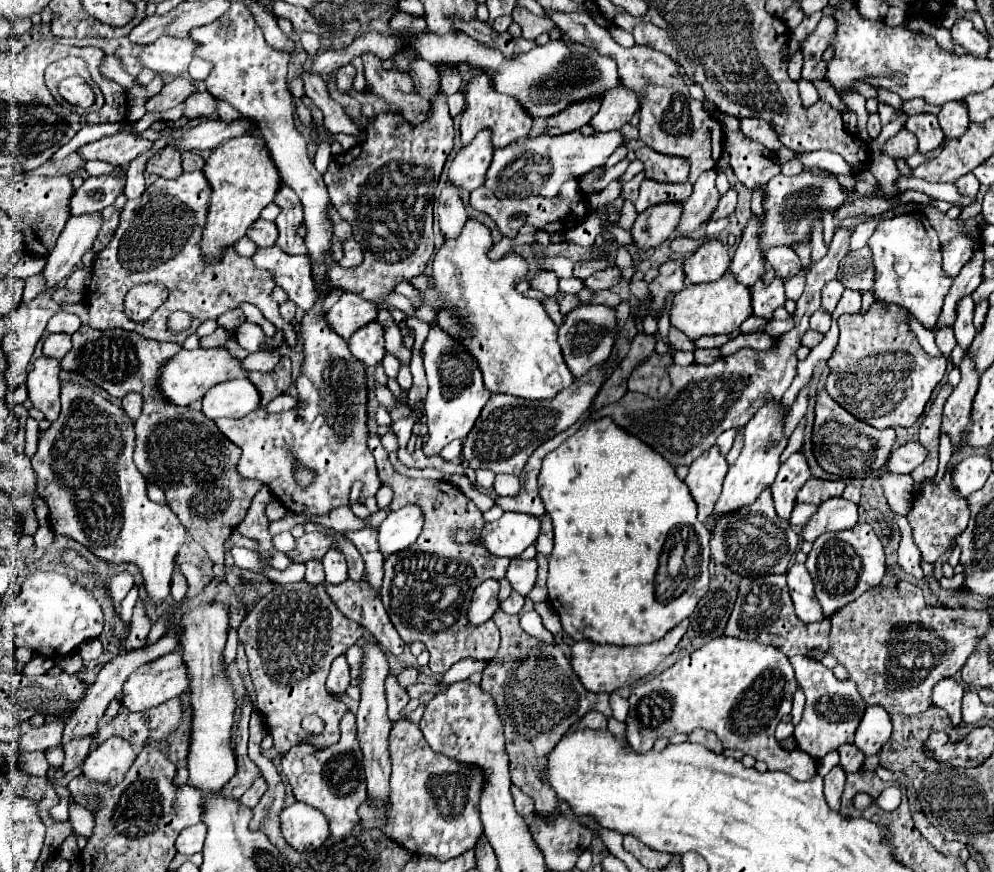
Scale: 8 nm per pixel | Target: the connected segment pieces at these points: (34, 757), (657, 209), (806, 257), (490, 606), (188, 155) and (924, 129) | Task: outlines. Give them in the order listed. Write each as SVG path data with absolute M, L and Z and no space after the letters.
M28 752L28 754L22 754L20 760L18 760L20 768L30 772L32 776L40 776L40 778L46 778L48 776L48 760L44 756L44 752Z
M658 204L638 214L630 236L636 254L644 254L668 240L680 220L682 204Z
M798 242L798 244L790 244L790 248L798 254L800 262L802 262L802 268L808 268L808 264L812 262L810 260L810 242Z
M486 580L482 582L470 600L470 608L466 612L468 624L478 626L492 618L492 614L498 610L498 580Z
M182 152L182 156L184 156L184 172L200 170L204 166L204 160L194 152Z
M932 114L910 116L906 122L906 128L910 128L910 132L914 132L914 136L918 140L918 154L928 154L928 152L936 150L944 140L940 124L938 124L936 116L932 116Z

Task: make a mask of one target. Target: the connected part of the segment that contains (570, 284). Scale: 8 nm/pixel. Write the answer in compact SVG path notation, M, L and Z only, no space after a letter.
M571 277L559 280L559 290L564 293L578 293L584 287L583 280L579 278Z

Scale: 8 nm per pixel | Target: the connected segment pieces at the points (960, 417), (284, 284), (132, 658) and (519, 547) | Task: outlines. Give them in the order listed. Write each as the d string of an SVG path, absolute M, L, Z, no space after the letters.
M968 349L960 364L960 374L962 380L960 384L954 388L952 396L948 398L946 406L944 406L944 414L942 414L942 430L950 434L952 444L954 444L954 454L960 450L960 440L962 434L966 432L968 424L970 424L970 412L972 412L972 400L976 396L978 390L978 370L974 368L974 360L968 356Z
M260 248L252 256L258 268L270 270L276 276L280 288L284 288L290 300L297 306L293 324L300 326L303 316L320 297L311 277L311 264L306 256L290 256L280 248Z
M166 634L166 636L162 636L158 642L146 646L146 648L142 648L142 650L134 650L134 652L128 652L128 654L120 654L120 656L112 658L108 664L104 664L104 668L100 670L96 682L90 684L88 694L78 702L76 710L74 710L72 716L68 718L68 724L66 724L66 728L64 728L64 740L90 736L90 734L96 730L98 720L104 716L108 704L120 694L120 690L122 690L122 686L124 686L124 682L126 682L126 678L128 678L136 668L140 668L142 664L152 662L152 660L164 656L164 654L170 654L170 652L174 652L176 648L178 648L178 634Z
M504 512L500 520L486 524L486 526L480 530L478 536L476 536L474 532L458 530L458 532L454 532L454 540L460 542L460 544L470 544L472 540L476 540L476 542L480 542L490 554L500 556L500 558L510 558L510 560L512 560L512 558L518 558L530 544L534 544L536 538L538 538L538 534L540 534L540 518L530 516L530 514Z

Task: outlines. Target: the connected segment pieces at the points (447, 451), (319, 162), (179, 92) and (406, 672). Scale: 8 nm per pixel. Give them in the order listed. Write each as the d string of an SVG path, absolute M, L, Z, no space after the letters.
M454 440L454 442L450 442L446 448L442 448L442 452L440 452L440 456L444 458L444 460L448 460L448 462L452 462L452 460L456 460L456 458L460 458L460 450L462 448L462 442L460 440Z
M326 132L324 141L320 144L313 162L316 170L320 172L322 175L324 175L324 173L326 172L332 157L330 144L328 142L329 136L330 134Z
M174 78L172 82L164 84L164 88L160 90L158 96L149 98L146 101L146 112L158 112L158 114L162 114L164 110L170 110L170 108L182 104L190 94L194 94L194 90L196 90L196 86L192 84L192 80Z
M414 667L404 669L397 675L397 681L400 685L412 685L417 683L418 670Z

